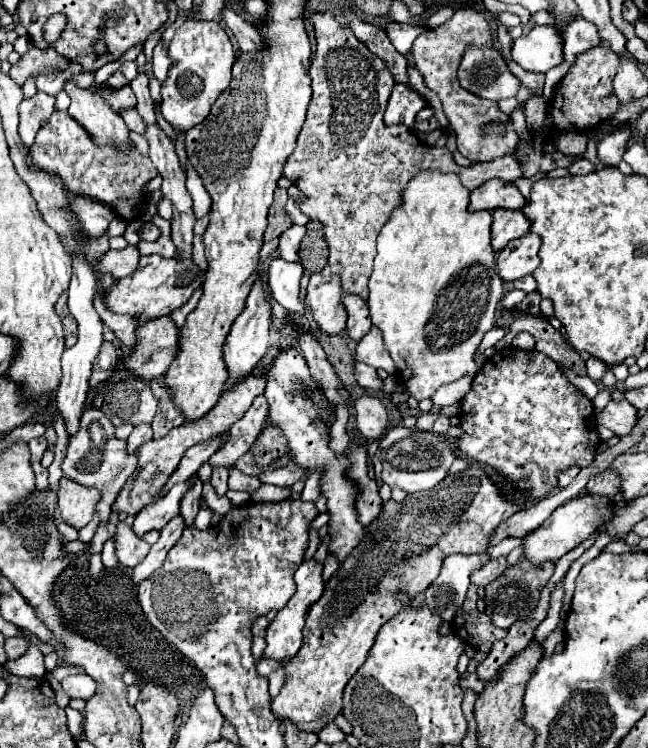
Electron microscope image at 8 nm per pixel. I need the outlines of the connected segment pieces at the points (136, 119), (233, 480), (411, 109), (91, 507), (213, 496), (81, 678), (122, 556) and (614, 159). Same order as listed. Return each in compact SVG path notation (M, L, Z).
M126 108L126 110L120 110L120 116L124 118L126 126L138 134L144 134L144 120L140 118L140 114L136 112L136 108Z
M238 468L230 470L230 478L228 478L228 488L230 490L244 490L244 492L254 492L256 488L260 488L260 482L256 478L246 476L244 472L240 472Z
M396 84L392 90L392 96L388 100L388 108L384 114L384 122L390 124L404 124L404 126L414 126L416 114L428 106L428 100L420 96L412 86L408 84Z
M68 478L60 480L58 506L66 524L74 528L84 528L92 520L98 500L100 492L96 492L96 488L86 488Z
M210 480L204 482L204 494L202 494L202 498L206 500L208 508L212 508L220 516L224 516L224 514L228 514L232 510L232 502L226 496L218 496L216 490L214 490L214 486L210 484Z
M76 674L76 676L66 676L62 680L62 688L70 698L88 700L96 690L96 682L88 674Z
M118 522L114 534L114 546L116 546L118 562L128 568L134 568L138 562L142 562L150 550L150 544L140 540L132 532L132 526L128 526L126 522Z
M630 120L622 124L622 128L618 128L616 132L604 136L598 142L598 158L602 160L604 166L618 166L622 160L622 154L626 152L628 144L630 144Z

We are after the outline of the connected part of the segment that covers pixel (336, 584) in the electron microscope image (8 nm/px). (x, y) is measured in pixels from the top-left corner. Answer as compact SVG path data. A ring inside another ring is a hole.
M474 462L464 472L446 476L432 490L408 494L402 504L394 500L384 500L380 516L370 526L366 526L366 536L362 538L362 542L340 564L338 572L330 576L322 598L312 604L304 626L304 644L300 652L294 656L294 660L286 666L286 684L280 690L280 694L272 700L274 714L278 718L290 718L306 732L320 732L330 720L334 720L340 714L344 686L366 662L368 652L382 624L402 610L402 602L396 598L396 594L404 592L412 600L416 594L424 592L436 580L442 560L450 554L488 552L490 538L494 530L500 526L500 522L524 508L526 504L508 502L508 498L502 494L502 488L488 478L480 464Z

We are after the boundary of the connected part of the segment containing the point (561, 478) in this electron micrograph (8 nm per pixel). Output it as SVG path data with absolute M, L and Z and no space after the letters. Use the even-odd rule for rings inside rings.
M577 466L562 470L562 472L558 474L558 486L560 486L560 488L568 486L568 484L570 484L570 482L572 482L576 478L579 472L580 468Z

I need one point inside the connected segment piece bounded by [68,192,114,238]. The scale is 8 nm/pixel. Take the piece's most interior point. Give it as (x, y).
(95, 216)

